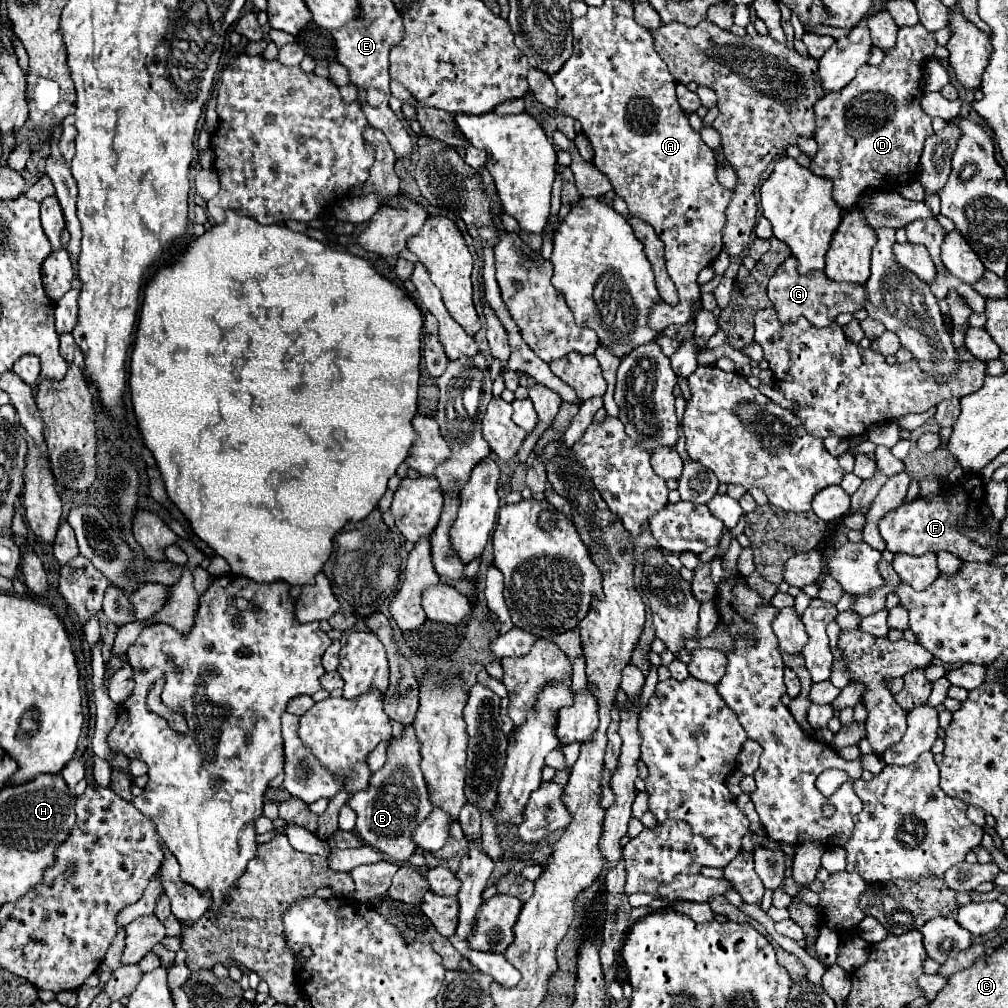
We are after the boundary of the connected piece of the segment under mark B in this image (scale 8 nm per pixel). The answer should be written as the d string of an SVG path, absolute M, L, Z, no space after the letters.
M408 724L402 728L400 738L392 738L388 742L386 764L378 772L370 776L370 788L360 790L350 796L348 806L356 812L354 832L372 848L394 858L398 862L408 862L414 854L416 846L410 840L412 830L432 812L432 804L428 800L426 782L420 770L420 744L414 736L414 726Z

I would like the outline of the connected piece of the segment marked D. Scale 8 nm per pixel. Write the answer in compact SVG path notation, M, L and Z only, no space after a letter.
M922 24L912 28L904 26L898 30L896 48L886 52L880 66L864 64L858 68L856 78L838 92L830 92L820 98L814 106L816 110L816 142L818 154L810 162L810 172L832 180L832 198L842 210L850 210L860 200L866 190L896 190L902 182L914 179L918 174L920 154L924 150L924 140L934 134L932 118L926 116L920 108L922 88L920 78L924 72L924 62L928 56L934 56L936 40Z

